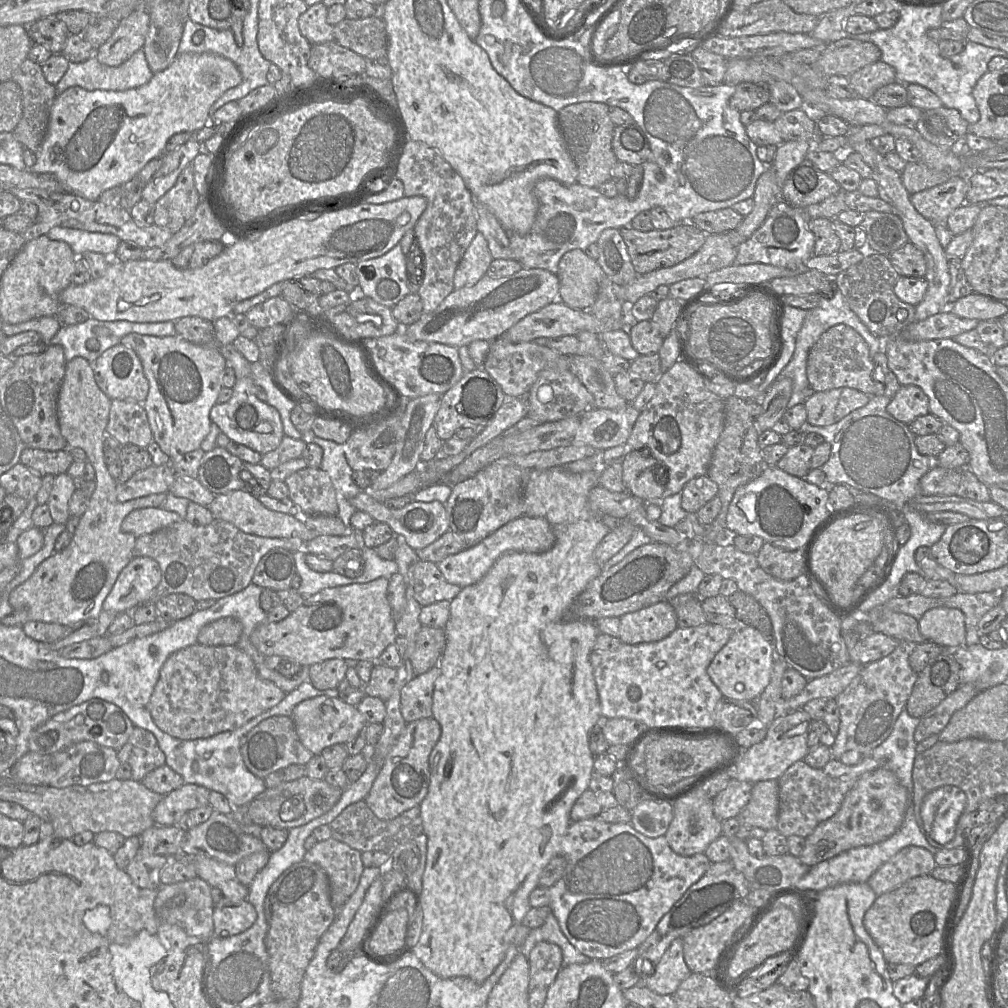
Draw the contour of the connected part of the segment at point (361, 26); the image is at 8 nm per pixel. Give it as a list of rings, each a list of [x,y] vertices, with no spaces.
[[[345,18],[333,27],[334,41],[364,58],[386,57],[387,33],[382,18]]]

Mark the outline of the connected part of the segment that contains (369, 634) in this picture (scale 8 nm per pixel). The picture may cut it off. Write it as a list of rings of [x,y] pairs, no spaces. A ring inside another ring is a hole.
[[[389,578],[368,583],[353,583],[325,588],[311,597],[288,617],[277,623],[264,622],[250,636],[253,646],[264,657],[280,656],[303,667],[328,659],[378,661],[390,644],[395,643],[395,621],[387,599]]]

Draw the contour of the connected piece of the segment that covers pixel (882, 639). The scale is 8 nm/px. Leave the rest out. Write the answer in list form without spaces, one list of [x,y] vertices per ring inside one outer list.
[[[872,633],[864,639],[860,639],[848,652],[849,660],[867,665],[889,655],[900,642],[883,633]]]

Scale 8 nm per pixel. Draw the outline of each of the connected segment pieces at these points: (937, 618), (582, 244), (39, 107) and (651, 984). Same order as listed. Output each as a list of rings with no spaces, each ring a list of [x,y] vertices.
[[[939,607],[927,611],[919,620],[919,630],[926,641],[947,649],[965,645],[965,616],[957,608]]]
[[[652,161],[642,164],[644,175],[642,186],[638,195],[630,200],[626,195],[618,194],[616,197],[608,198],[602,195],[597,188],[591,188],[579,184],[563,184],[552,178],[543,178],[536,182],[534,193],[539,202],[539,208],[532,225],[531,230],[525,235],[509,233],[509,242],[512,251],[515,253],[515,259],[519,261],[524,268],[545,269],[553,274],[557,274],[558,265],[561,257],[573,249],[585,250],[590,244],[596,243],[600,233],[608,228],[621,229],[629,227],[632,219],[641,211],[651,210],[654,207],[661,207],[669,214],[669,188],[674,191],[678,188],[677,179],[670,184],[670,176],[663,174],[663,179],[657,179],[657,173],[660,168]]]
[[[30,58],[24,60],[11,79],[21,88],[23,109],[13,134],[24,148],[36,153],[46,134],[57,90],[45,79],[41,65]]]
[[[677,938],[661,957],[654,973],[640,984],[656,994],[673,995],[690,973],[684,960],[682,938]]]

